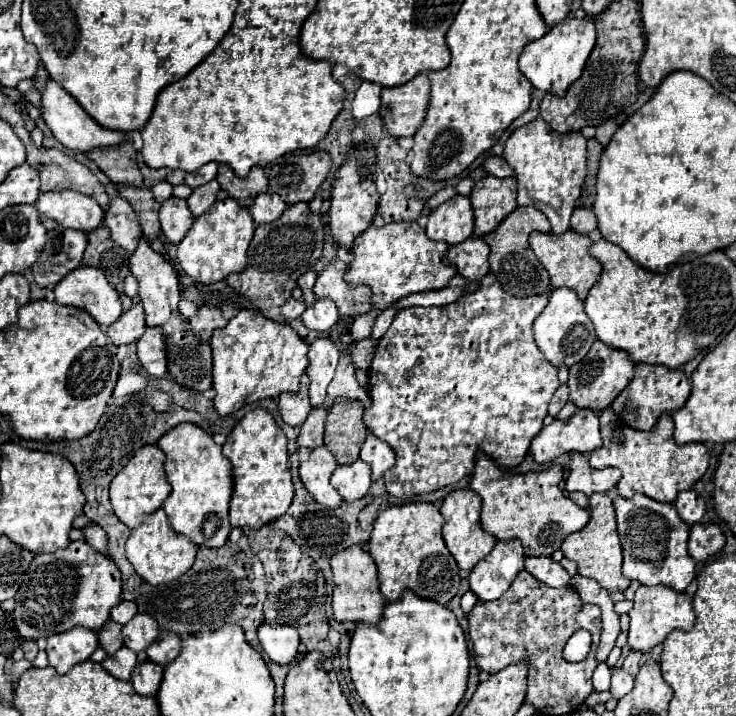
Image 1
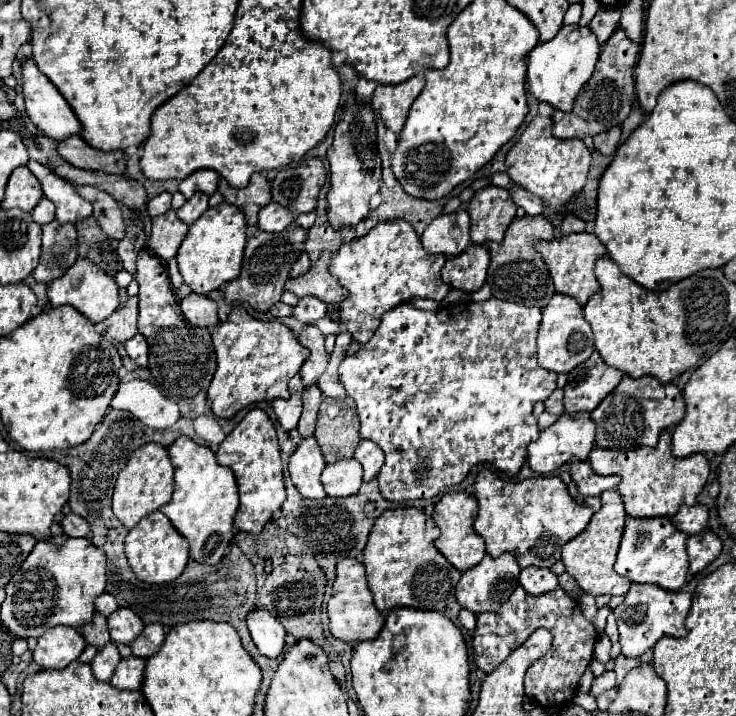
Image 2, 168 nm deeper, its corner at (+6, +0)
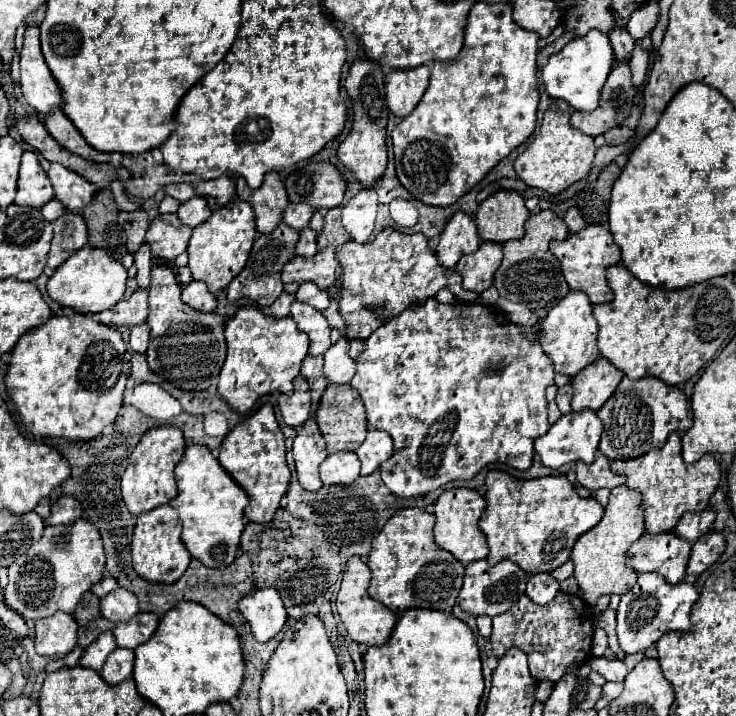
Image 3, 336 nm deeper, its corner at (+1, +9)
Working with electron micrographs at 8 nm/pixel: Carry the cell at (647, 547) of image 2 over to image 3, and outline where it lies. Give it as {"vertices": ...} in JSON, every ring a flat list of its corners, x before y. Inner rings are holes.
{"vertices":[[664,532,664,534,642,534,626,552,626,566,634,568,636,572,656,572,666,578,668,584,678,584,682,582,690,558,690,548,692,544,686,542,686,538,678,538,674,532]]}

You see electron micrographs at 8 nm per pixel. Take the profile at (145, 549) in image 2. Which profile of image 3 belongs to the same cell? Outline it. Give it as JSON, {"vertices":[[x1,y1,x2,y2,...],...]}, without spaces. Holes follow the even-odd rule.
{"vertices":[[168,504,158,506,158,508,138,516,136,526,134,526,134,536,132,536,132,562,134,562,134,570,144,580,172,584,184,574,192,556,186,550,184,542,180,540,180,530,182,530,182,526,180,526,178,514]]}

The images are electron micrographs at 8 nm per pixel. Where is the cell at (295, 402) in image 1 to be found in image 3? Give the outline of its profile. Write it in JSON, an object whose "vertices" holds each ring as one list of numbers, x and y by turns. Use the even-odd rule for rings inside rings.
{"vertices":[[294,378,294,392,290,396,280,394,278,400,282,418,288,426,302,426,310,418,310,388,306,378]]}

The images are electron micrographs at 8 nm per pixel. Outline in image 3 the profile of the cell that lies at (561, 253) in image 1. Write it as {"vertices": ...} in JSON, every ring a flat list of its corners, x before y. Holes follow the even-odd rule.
{"vertices":[[592,224,592,226,582,228,576,234,570,234,562,242,552,240,550,252,560,260,562,274,564,274,564,278,566,278,566,282,572,290,580,290,580,292,588,294,592,304,610,302,614,298,610,286,606,282,606,268,620,262,620,250,618,250,618,246,616,246,608,228,604,228,600,224]]}

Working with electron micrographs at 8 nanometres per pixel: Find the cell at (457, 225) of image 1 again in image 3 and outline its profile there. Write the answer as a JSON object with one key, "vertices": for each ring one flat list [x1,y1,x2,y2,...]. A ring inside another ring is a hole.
{"vertices":[[458,210,444,224,436,246,436,254,442,266,454,268,460,256,472,254,474,250,478,250,478,246,480,246,480,236,476,232,474,220,466,212]]}

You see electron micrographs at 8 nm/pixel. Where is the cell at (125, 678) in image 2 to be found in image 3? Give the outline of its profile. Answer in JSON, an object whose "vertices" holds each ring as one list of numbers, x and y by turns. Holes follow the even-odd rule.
{"vertices":[[118,648,106,660,106,666,100,670,100,676,108,684,120,684,122,680,128,680,132,672,134,672,134,650]]}

